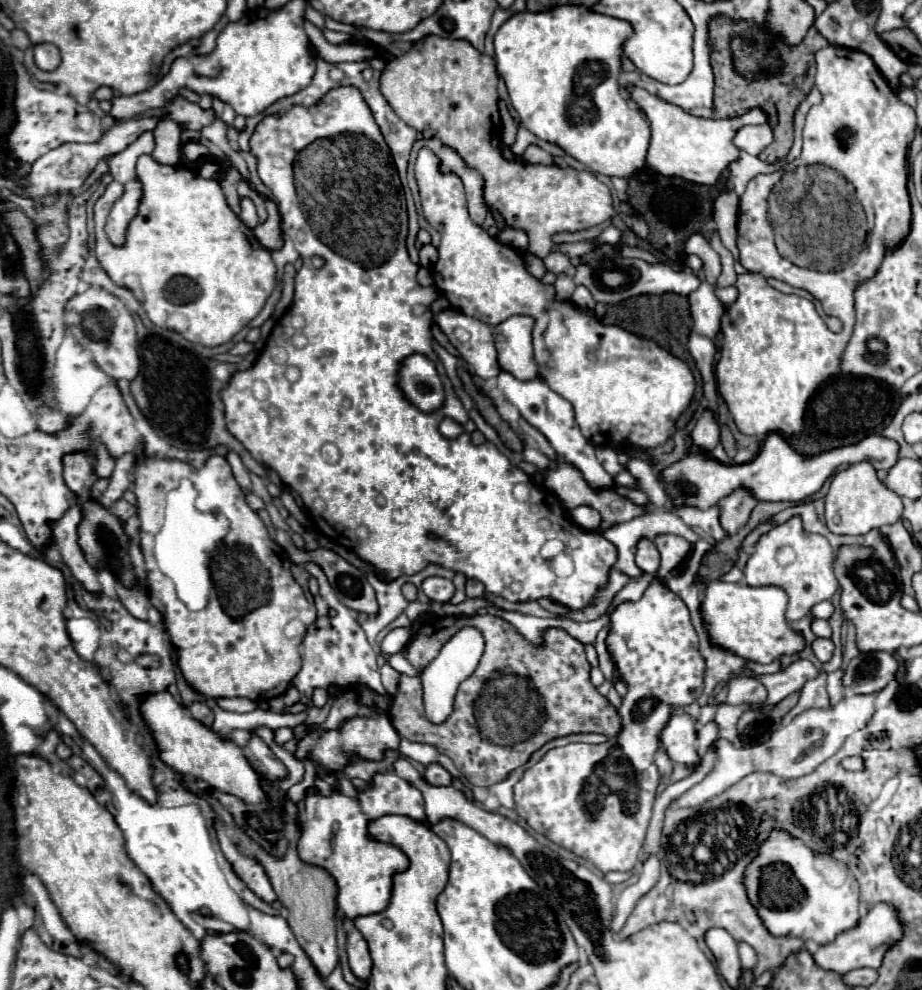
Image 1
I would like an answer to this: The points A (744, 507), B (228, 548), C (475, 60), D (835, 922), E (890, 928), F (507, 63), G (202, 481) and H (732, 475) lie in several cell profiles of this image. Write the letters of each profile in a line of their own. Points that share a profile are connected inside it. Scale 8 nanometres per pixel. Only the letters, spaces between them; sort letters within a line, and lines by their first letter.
A
B G
C
D
E
F
H

